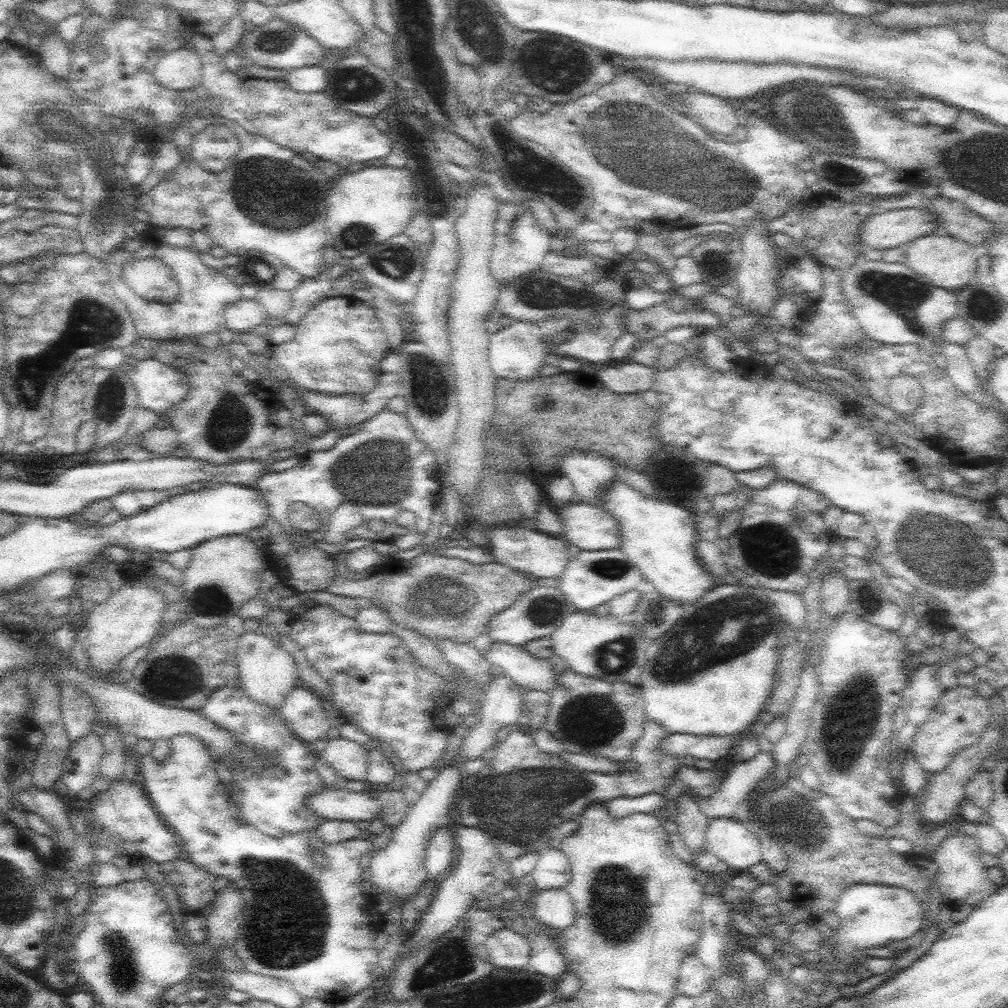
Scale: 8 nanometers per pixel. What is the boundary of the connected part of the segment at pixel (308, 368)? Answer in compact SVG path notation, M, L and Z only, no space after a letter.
M352 296L327 298L309 310L295 329L294 338L269 355L288 371L298 391L366 395L378 384L381 362L392 348L372 306Z

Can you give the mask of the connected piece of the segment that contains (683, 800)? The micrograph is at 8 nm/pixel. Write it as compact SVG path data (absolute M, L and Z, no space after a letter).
M684 791L674 800L677 806L677 830L683 836L686 845L696 856L706 847L707 828L710 818L702 812L697 800Z

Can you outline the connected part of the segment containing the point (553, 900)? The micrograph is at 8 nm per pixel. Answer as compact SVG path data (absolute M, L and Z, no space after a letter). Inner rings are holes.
M566 888L549 889L536 898L536 916L548 927L566 930L574 924L576 910Z

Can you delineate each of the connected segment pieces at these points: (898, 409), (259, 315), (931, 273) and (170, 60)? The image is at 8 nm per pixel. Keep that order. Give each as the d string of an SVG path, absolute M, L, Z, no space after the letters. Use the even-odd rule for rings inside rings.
M909 374L895 376L889 384L890 408L900 417L916 414L924 402L926 391L918 378Z
M242 297L238 302L227 306L223 315L227 328L237 334L260 326L267 319L267 312L262 304L256 302L256 299Z
M942 231L921 236L909 244L907 265L922 276L925 276L940 288L960 290L974 280L984 268L975 253L973 246Z
M184 46L162 56L154 68L156 80L172 90L186 90L203 81L203 64L196 50Z

